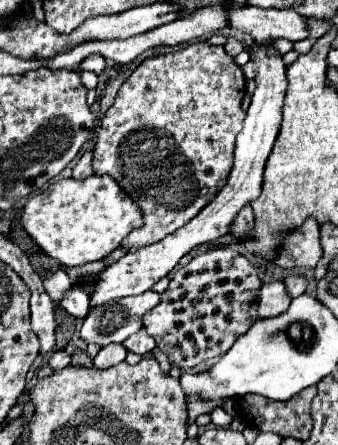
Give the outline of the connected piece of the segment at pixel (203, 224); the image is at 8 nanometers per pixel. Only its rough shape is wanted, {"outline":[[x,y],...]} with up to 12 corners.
{"outline":[[254,41],[254,89],[228,185],[184,229],[104,269],[92,307],[140,295],[226,235],[260,195],[286,63]]}

